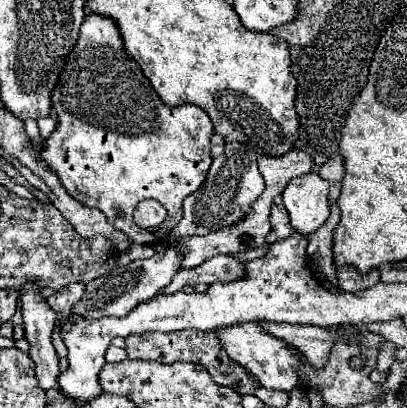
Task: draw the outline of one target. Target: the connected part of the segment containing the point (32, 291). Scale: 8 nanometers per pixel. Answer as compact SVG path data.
M28 284L24 292L20 292L22 300L22 320L26 340L30 342L30 358L36 364L36 380L40 390L50 390L56 386L60 368L58 356L52 346L52 328L56 320L56 312L46 306L46 298L38 294L40 288L36 284Z

